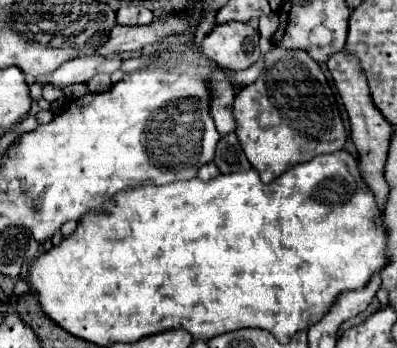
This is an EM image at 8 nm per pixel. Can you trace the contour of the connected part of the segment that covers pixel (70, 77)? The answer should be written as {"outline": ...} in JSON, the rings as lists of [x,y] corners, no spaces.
{"outline":[[[92,54],[92,56],[82,56],[82,58],[74,58],[74,60],[64,62],[56,72],[48,74],[48,78],[52,80],[52,84],[56,88],[64,88],[64,86],[70,86],[70,84],[76,84],[76,82],[84,84],[100,72],[112,74],[114,70],[120,68],[120,64],[122,64],[120,56],[106,58],[106,56]]]}

